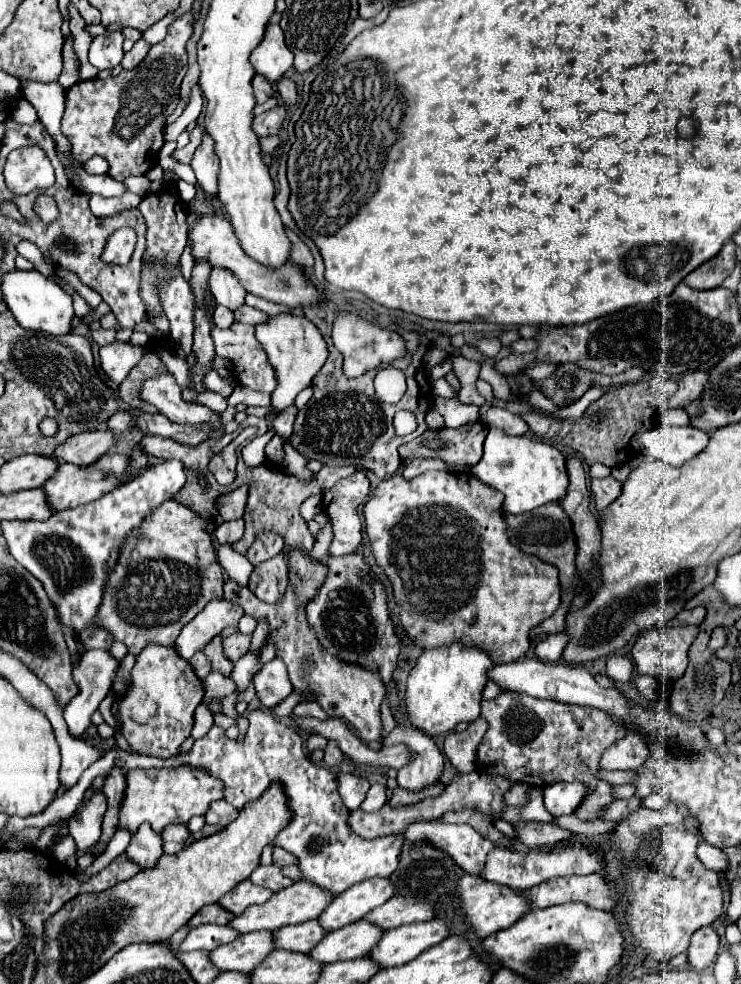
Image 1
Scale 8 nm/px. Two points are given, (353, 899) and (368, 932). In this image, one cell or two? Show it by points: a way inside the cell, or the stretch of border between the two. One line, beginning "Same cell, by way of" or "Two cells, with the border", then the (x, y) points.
Two cells, with the border (328, 932), (340, 929), (345, 925), (350, 925), (355, 921), (360, 921), (361, 919), (365, 918)

